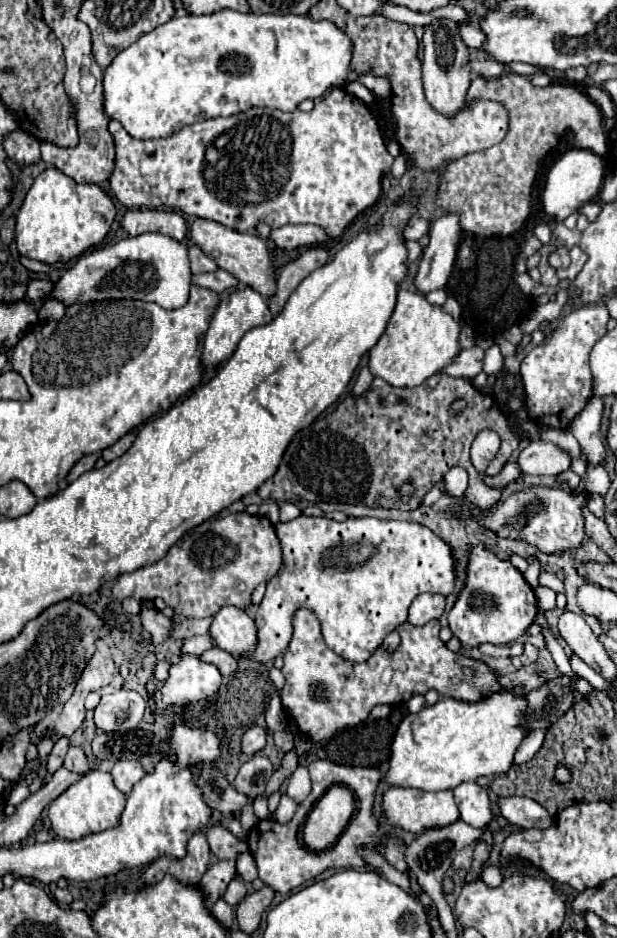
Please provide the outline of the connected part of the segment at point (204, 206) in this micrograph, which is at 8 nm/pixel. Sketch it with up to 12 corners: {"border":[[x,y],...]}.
{"border":[[342,89],[138,141],[110,193],[340,237],[394,163]]}

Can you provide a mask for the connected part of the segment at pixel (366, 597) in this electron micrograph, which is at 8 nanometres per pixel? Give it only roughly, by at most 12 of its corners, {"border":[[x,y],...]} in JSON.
{"border":[[300,515],[248,659],[310,607],[364,663],[414,597],[454,591],[450,545],[418,523]]}

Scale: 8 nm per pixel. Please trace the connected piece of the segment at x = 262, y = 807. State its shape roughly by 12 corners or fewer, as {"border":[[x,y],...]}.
{"border":[[256,797],[252,807],[258,819],[266,819],[268,797]]}

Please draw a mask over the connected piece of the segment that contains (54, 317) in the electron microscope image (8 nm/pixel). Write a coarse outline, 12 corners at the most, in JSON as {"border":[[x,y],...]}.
{"border":[[56,299],[45,301],[38,316],[42,321],[59,321],[66,311]]}

